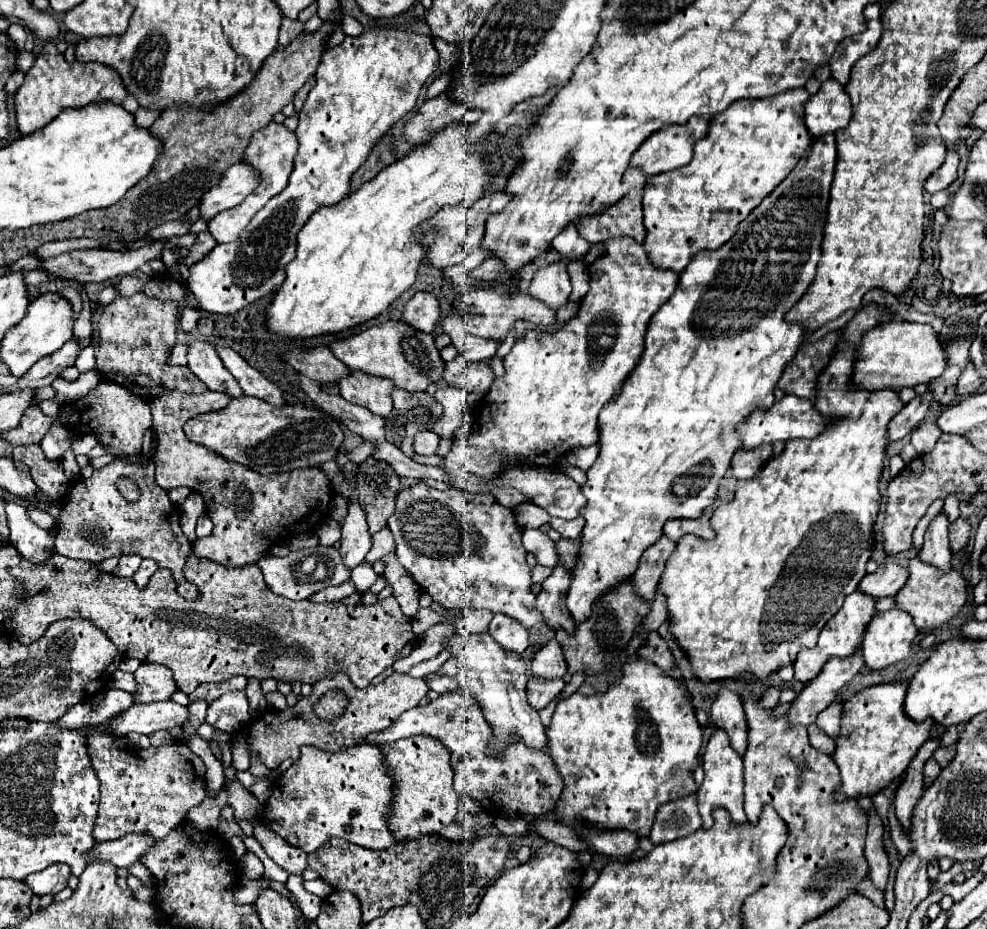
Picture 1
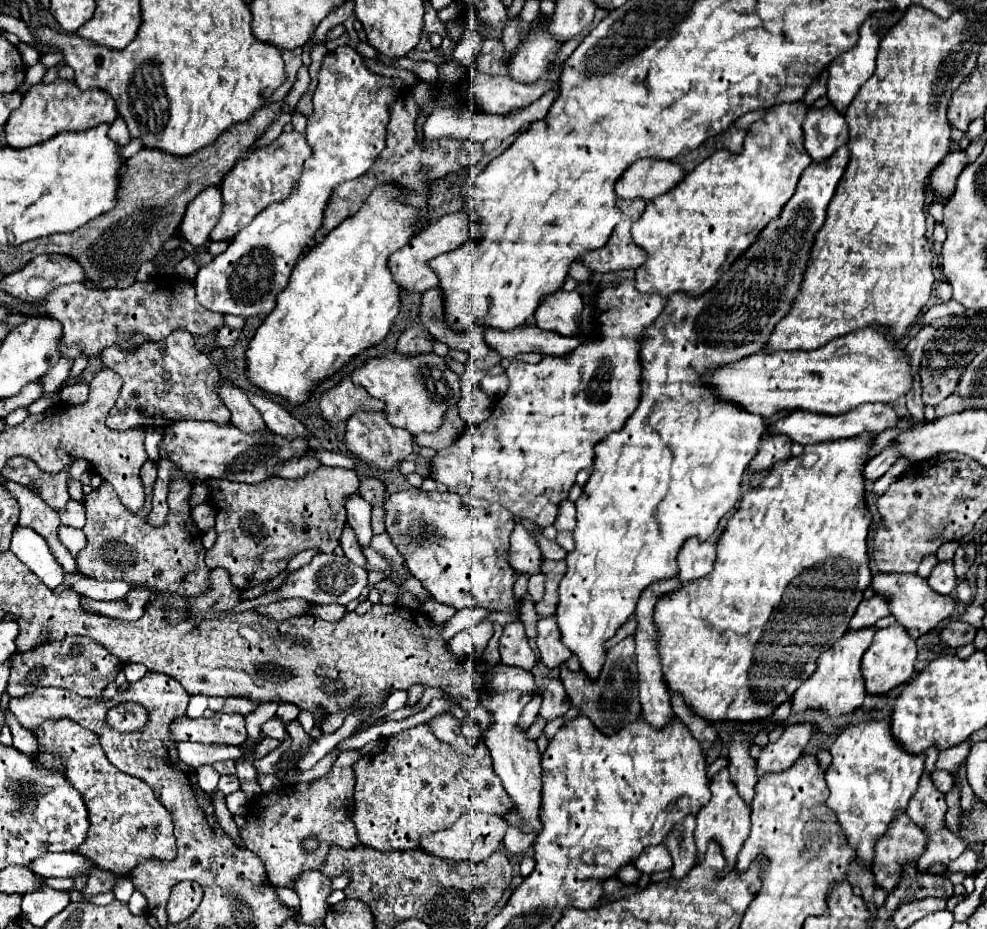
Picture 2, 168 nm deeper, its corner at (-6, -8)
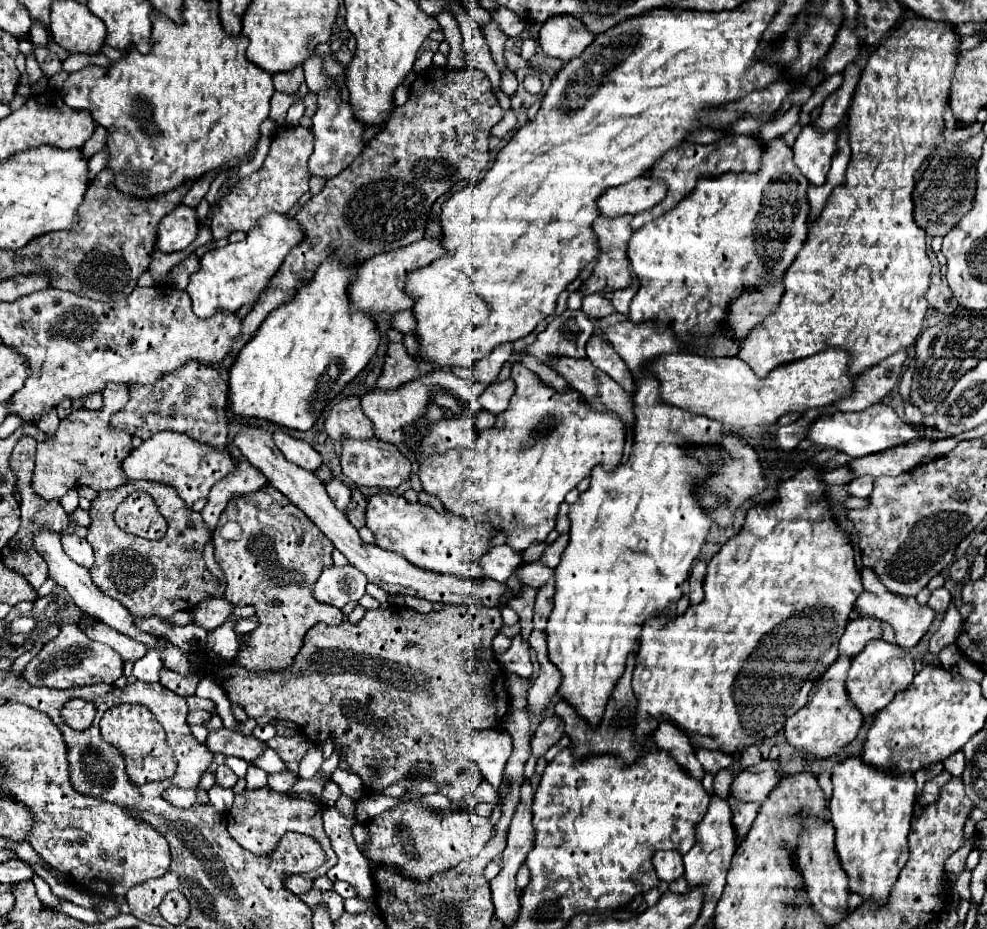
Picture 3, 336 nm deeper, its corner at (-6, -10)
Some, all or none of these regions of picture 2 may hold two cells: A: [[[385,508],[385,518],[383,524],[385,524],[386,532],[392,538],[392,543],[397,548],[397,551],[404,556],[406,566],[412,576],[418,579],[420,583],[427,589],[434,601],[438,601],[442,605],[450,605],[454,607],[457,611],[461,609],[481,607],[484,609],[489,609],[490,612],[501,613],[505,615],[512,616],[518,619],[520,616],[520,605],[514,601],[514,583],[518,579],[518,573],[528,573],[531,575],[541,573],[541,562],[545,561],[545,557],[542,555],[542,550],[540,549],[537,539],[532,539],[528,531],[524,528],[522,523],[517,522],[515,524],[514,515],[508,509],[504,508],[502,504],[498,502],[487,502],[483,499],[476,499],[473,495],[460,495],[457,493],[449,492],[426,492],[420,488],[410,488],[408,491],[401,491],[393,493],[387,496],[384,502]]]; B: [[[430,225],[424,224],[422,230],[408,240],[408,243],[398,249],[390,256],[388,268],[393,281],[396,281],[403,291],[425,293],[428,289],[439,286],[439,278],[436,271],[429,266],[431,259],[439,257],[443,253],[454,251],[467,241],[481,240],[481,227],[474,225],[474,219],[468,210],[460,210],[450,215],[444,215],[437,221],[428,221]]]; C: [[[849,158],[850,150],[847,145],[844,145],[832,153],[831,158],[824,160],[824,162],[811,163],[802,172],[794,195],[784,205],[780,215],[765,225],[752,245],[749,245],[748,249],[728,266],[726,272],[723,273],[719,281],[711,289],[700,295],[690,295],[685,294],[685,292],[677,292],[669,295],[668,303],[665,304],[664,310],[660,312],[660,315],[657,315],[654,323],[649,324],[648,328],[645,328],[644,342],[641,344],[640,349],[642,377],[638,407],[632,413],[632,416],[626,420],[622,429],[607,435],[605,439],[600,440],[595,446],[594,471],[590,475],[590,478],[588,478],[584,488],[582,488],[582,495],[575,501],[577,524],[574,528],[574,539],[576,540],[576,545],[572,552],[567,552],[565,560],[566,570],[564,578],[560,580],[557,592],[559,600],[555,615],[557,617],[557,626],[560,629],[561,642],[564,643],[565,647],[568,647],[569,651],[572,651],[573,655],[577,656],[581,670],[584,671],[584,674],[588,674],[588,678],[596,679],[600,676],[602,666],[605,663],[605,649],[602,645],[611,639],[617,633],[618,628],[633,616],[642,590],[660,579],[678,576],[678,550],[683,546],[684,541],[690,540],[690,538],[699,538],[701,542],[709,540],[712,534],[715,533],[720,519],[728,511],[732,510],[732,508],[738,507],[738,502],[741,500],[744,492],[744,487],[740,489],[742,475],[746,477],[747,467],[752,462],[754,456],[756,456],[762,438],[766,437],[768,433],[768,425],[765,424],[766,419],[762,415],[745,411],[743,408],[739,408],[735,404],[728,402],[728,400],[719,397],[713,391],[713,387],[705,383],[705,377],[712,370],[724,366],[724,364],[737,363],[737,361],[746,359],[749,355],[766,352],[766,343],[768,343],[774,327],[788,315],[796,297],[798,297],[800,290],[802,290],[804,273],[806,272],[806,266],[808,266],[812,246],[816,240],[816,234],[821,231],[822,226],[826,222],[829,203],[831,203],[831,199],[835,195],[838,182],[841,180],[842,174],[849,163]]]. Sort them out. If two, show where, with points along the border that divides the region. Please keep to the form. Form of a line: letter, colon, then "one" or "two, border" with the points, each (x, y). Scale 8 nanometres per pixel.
A: two, border (515, 524), (509, 536), (508, 562), (518, 572)
B: one
C: one

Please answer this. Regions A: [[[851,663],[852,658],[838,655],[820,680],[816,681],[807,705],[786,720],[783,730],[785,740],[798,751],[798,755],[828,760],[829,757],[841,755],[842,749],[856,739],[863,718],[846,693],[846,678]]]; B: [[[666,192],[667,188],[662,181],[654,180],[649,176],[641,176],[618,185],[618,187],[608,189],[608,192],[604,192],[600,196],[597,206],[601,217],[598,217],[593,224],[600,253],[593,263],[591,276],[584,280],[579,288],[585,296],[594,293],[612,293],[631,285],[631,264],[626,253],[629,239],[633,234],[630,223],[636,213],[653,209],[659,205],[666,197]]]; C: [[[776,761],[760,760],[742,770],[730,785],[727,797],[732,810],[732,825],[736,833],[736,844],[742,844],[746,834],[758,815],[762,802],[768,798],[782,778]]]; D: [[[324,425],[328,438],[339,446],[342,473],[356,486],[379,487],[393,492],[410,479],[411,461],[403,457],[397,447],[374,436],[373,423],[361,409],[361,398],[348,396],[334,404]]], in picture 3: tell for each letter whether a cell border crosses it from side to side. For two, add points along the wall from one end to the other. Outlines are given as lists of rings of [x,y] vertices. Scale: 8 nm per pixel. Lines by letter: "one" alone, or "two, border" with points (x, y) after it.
A: one
B: two, border (632, 216), (626, 214), (615, 218), (601, 217)
C: two, border (730, 795), (739, 801), (757, 801), (761, 803)
D: two, border (374, 437), (365, 439), (349, 437), (339, 446)

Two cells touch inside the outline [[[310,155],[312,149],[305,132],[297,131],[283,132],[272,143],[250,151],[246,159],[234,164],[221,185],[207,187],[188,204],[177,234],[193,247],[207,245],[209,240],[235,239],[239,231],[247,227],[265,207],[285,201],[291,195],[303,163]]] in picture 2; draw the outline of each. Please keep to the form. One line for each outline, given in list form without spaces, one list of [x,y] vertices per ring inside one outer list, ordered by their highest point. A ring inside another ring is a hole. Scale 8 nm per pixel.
[[[283,132],[272,143],[258,147],[248,153],[246,159],[240,159],[232,170],[224,176],[221,183],[223,195],[223,212],[216,227],[210,232],[212,241],[231,241],[239,231],[247,227],[252,220],[269,207],[279,201],[285,201],[293,190],[304,161],[312,155],[312,149],[305,132]]]
[[[221,186],[207,187],[188,204],[177,234],[193,247],[207,245],[210,232],[219,223],[221,212],[223,212]]]

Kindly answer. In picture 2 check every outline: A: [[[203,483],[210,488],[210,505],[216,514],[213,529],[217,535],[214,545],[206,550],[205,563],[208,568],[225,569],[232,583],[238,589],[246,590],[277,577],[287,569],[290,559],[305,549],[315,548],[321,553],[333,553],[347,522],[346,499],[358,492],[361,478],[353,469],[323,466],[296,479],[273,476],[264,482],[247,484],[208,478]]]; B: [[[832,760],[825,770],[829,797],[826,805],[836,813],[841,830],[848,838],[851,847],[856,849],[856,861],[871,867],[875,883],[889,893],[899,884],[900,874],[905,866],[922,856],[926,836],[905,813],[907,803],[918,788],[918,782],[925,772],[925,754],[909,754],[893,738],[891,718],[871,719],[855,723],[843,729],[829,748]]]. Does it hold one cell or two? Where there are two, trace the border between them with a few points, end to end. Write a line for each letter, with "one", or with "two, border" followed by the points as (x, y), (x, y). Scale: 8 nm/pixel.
A: one
B: two, border (904, 812), (899, 813), (890, 822), (886, 831), (874, 844), (872, 864), (869, 866)

